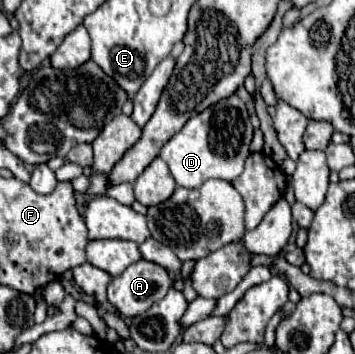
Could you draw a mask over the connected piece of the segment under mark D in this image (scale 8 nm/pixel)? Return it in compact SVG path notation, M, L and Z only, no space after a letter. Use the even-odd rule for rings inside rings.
M231 95L191 117L185 123L185 127L165 143L159 157L169 165L177 185L199 189L203 181L211 177L225 181L233 181L235 177L239 177L243 173L243 163L251 153L249 151L251 137L253 137L253 127L249 121L247 105L239 99L239 95ZM211 127L213 127L213 151L209 145Z

